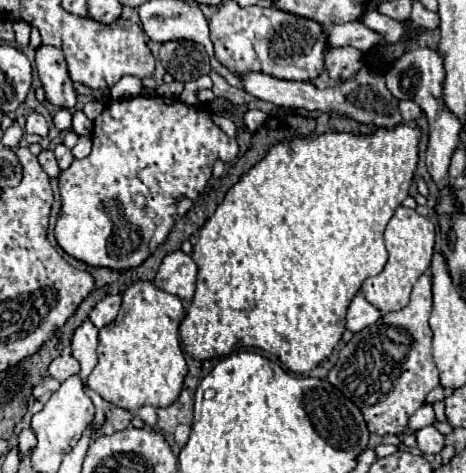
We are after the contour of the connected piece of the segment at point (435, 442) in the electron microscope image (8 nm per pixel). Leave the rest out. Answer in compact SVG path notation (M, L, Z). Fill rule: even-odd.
M423 427L415 433L417 447L421 449L423 455L429 453L439 453L443 449L443 435L435 427Z

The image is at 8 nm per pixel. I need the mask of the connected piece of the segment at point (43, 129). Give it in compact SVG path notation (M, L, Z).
M33 111L33 113L27 117L25 131L27 131L27 133L37 133L37 135L45 137L45 135L47 135L47 121L45 121L45 117Z

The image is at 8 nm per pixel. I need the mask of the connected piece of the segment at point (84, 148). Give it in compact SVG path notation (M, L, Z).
M79 137L79 143L77 143L71 151L73 151L73 155L75 155L77 159L87 157L87 155L91 153L91 139L89 139L89 137Z

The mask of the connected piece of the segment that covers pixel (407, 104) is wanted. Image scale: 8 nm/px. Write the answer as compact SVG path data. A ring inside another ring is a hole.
M401 101L399 107L401 107L401 115L403 115L405 123L413 123L413 121L417 121L417 119L421 117L421 113L423 113L421 107L419 107L417 103L413 103L413 101Z

